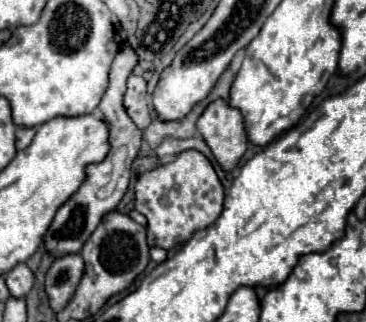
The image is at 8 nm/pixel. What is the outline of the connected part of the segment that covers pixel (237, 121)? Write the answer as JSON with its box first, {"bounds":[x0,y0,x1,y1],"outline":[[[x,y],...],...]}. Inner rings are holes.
{"bounds":[198,99,248,171],"outline":[[[224,99],[212,101],[198,119],[198,131],[222,169],[232,171],[246,151],[248,137],[240,109]]]}

